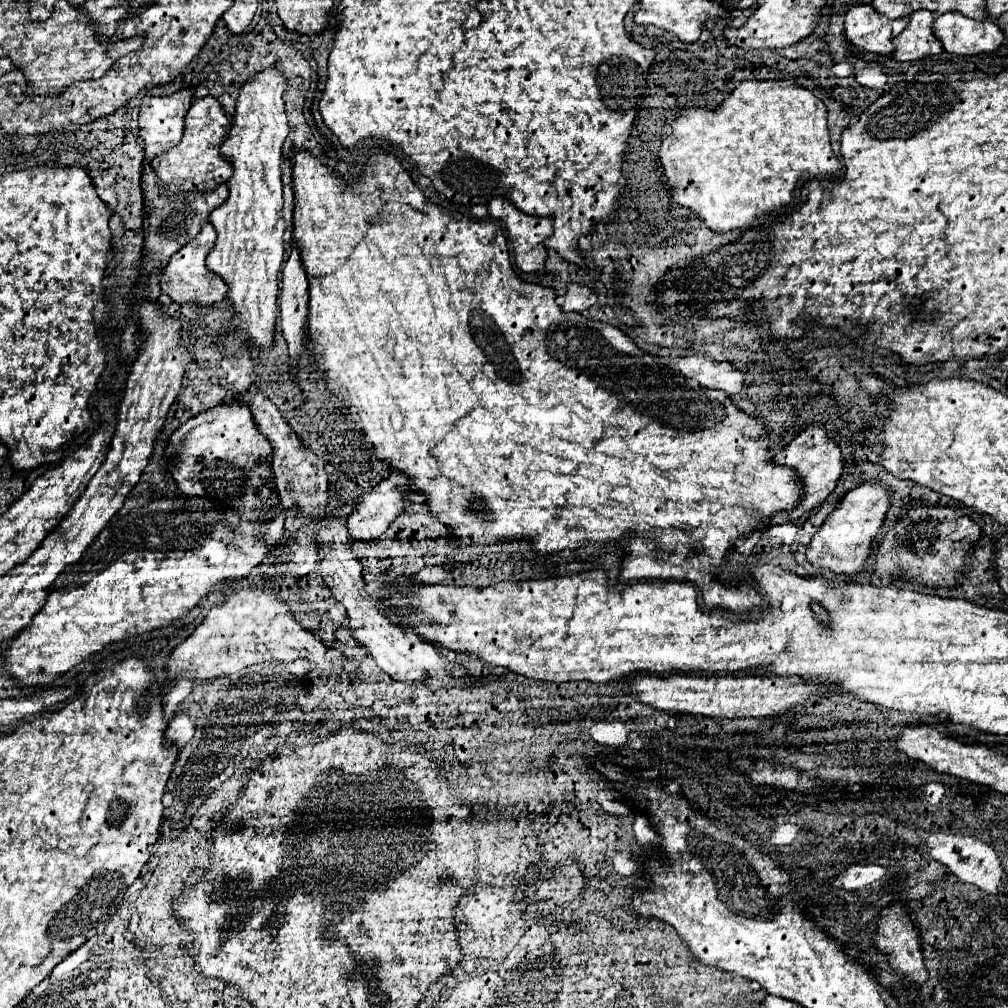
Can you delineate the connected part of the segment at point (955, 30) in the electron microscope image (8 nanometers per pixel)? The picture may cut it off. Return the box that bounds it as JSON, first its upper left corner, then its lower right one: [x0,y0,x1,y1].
[934,13,1004,55]

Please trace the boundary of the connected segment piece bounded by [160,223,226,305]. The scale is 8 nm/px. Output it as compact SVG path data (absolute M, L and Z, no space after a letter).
M206 223L206 225L202 225L200 233L194 239L190 239L182 249L178 249L170 257L168 267L164 269L160 287L172 301L188 303L188 305L194 305L194 303L196 305L214 305L226 297L226 283L220 281L218 275L206 271L206 257L212 251L214 243L216 243L216 231L210 223Z

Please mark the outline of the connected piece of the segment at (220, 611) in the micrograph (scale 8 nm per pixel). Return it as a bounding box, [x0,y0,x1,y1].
[166,573,358,681]

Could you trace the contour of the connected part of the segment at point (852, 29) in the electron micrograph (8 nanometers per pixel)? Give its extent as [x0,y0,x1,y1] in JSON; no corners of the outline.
[846,5,906,55]

